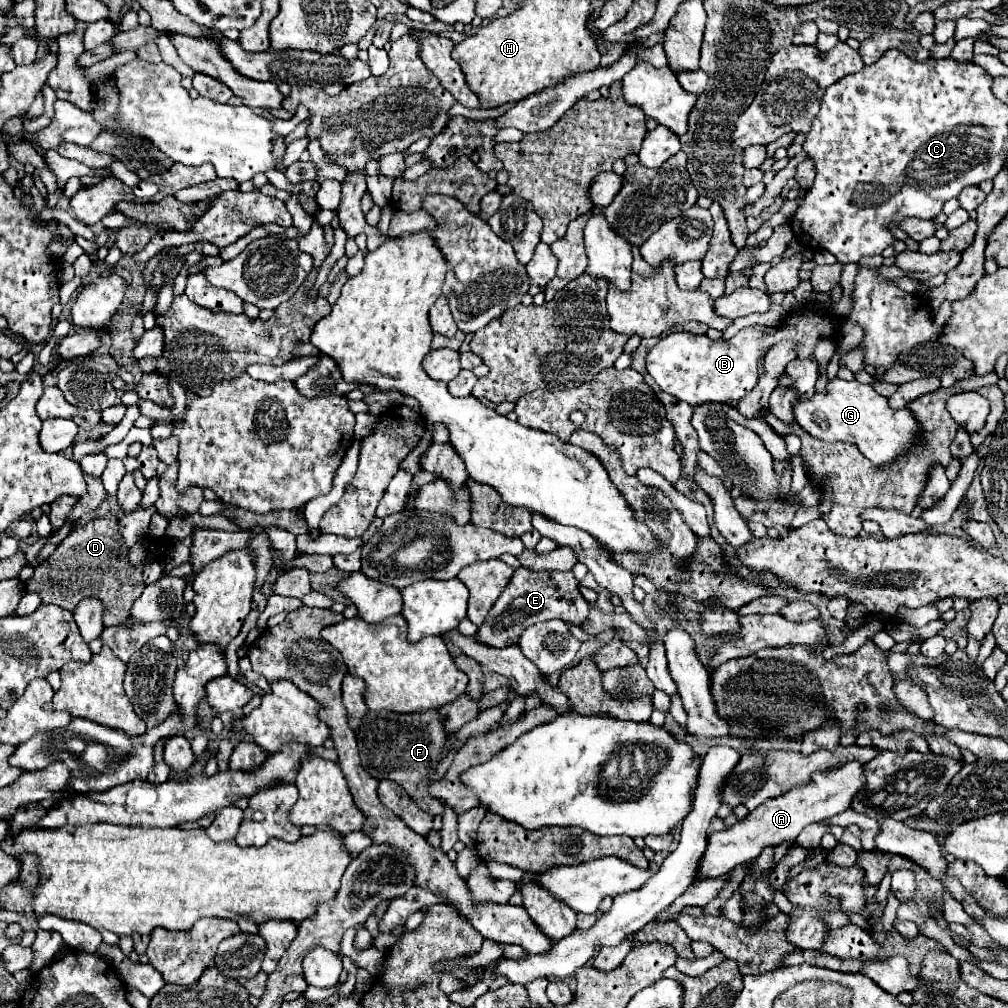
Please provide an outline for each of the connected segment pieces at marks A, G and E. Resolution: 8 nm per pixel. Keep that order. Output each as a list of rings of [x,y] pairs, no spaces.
[[[844,763],[832,767],[824,773],[812,775],[812,781],[804,787],[790,789],[788,793],[762,803],[758,809],[750,811],[746,819],[738,821],[736,825],[708,835],[706,855],[700,861],[698,877],[720,877],[732,871],[736,865],[756,859],[764,847],[776,847],[782,843],[796,843],[796,837],[802,833],[804,827],[812,823],[820,823],[828,817],[834,817],[846,811],[852,805],[852,795],[864,787],[864,763]]]
[[[834,379],[826,385],[826,395],[814,395],[812,399],[798,401],[794,405],[796,423],[810,435],[824,441],[850,441],[876,465],[892,465],[896,459],[908,455],[916,445],[922,445],[922,427],[918,419],[908,411],[894,411],[888,399],[878,395],[872,385],[858,381]]]
[[[524,567],[514,571],[512,581],[506,585],[494,607],[490,609],[484,625],[478,629],[476,637],[492,647],[508,647],[518,643],[520,633],[534,623],[562,619],[574,625],[588,617],[588,601],[578,591],[578,581],[572,571],[566,573],[532,573]]]

